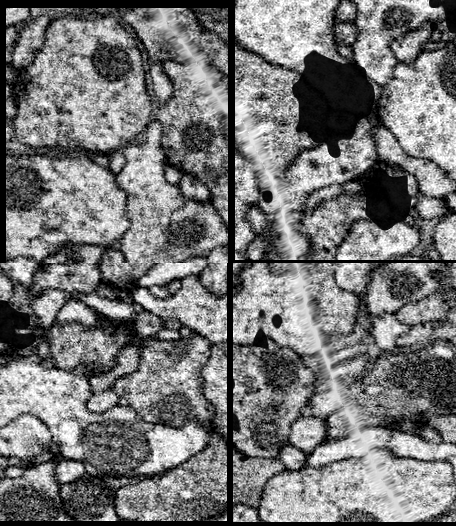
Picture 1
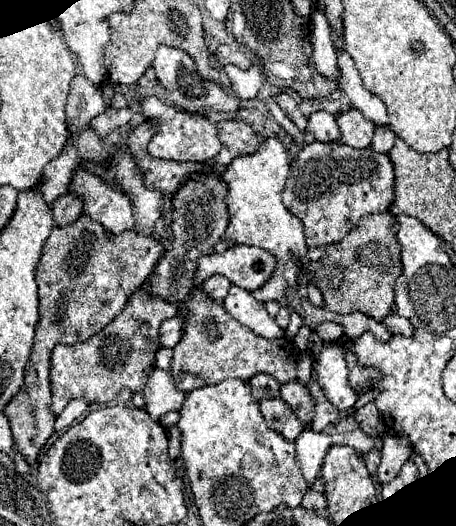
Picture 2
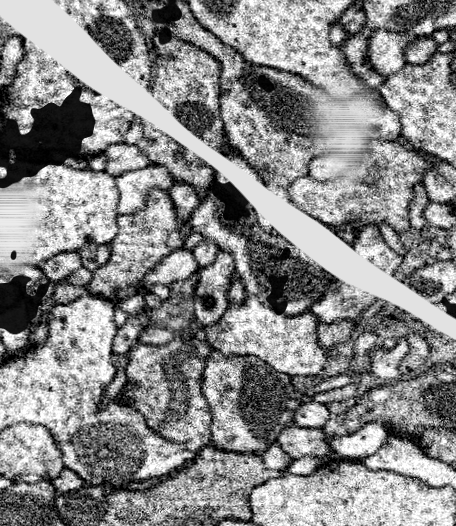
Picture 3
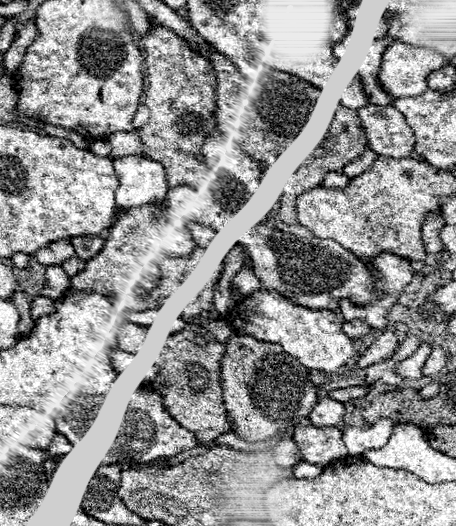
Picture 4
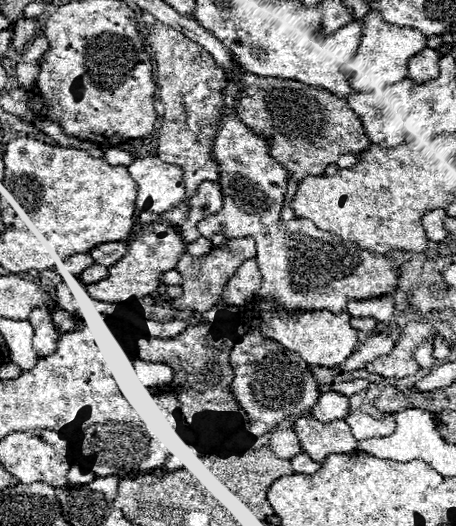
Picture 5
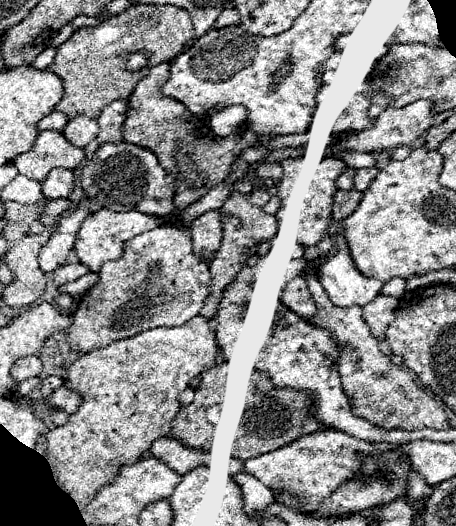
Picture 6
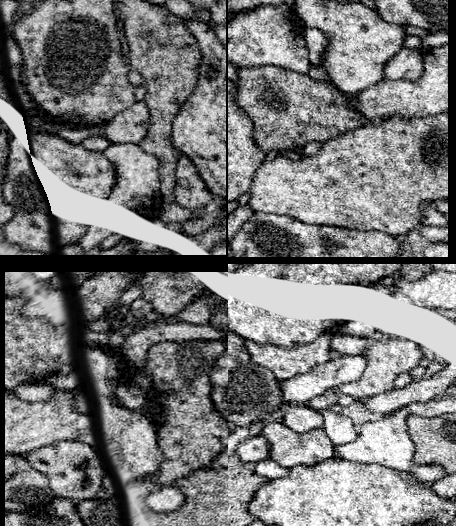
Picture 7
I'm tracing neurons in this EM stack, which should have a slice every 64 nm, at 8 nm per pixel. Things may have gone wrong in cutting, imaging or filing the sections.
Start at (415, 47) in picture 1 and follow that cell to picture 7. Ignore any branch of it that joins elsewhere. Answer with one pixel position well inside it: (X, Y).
(407, 64)

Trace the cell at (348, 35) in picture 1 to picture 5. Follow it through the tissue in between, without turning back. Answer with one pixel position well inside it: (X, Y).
(358, 5)

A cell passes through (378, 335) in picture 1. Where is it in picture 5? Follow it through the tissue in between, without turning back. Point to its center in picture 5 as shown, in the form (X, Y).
(424, 355)

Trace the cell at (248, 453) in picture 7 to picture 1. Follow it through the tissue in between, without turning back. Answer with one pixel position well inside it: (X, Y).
(294, 459)

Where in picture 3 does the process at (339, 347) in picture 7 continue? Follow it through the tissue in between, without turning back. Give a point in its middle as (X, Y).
(338, 333)

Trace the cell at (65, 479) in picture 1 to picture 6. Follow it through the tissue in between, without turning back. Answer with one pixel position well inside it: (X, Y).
(226, 18)

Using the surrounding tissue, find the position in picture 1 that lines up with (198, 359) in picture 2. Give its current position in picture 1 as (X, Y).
(160, 211)

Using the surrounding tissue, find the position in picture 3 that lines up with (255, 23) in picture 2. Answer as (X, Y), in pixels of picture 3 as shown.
(433, 389)

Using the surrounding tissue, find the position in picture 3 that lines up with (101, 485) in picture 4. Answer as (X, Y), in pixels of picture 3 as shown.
(88, 504)

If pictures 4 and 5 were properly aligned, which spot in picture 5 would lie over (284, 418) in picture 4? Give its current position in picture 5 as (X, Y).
(286, 412)

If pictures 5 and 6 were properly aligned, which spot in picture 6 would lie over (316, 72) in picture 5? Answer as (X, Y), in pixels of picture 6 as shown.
(270, 465)

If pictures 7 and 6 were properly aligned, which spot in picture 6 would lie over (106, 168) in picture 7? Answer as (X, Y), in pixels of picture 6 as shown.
(369, 266)

